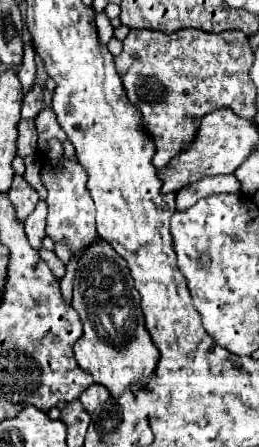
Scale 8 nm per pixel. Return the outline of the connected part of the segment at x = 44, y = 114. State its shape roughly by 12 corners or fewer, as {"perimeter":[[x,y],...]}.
{"perimeter":[[51,108],[39,112],[37,154],[47,152],[51,138],[67,140]]}

